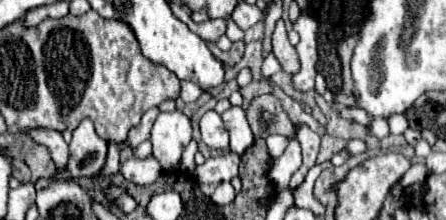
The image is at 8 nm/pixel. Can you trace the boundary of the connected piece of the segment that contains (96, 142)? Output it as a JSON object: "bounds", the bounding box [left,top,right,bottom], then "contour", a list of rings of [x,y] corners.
{"bounds":[53,119,107,181],"contour":[[[83,119],[73,131],[73,139],[69,143],[69,163],[53,179],[65,181],[75,177],[91,177],[103,167],[105,157],[107,141],[95,133],[93,123],[89,119]]]}

